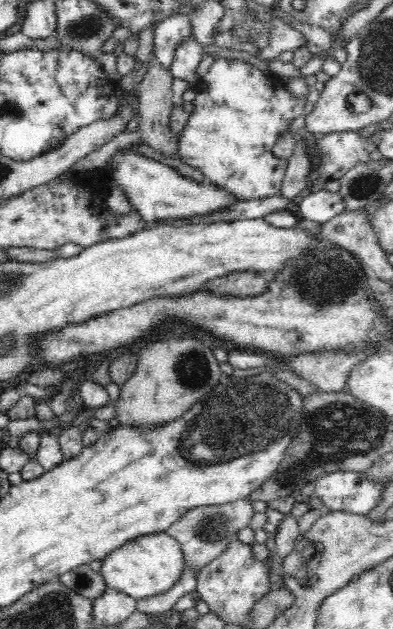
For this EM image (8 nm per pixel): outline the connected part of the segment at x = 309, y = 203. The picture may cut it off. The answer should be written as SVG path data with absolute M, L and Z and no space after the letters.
M322 188L319 192L302 195L295 203L294 210L302 223L318 227L343 214L345 201L339 192L328 192Z

